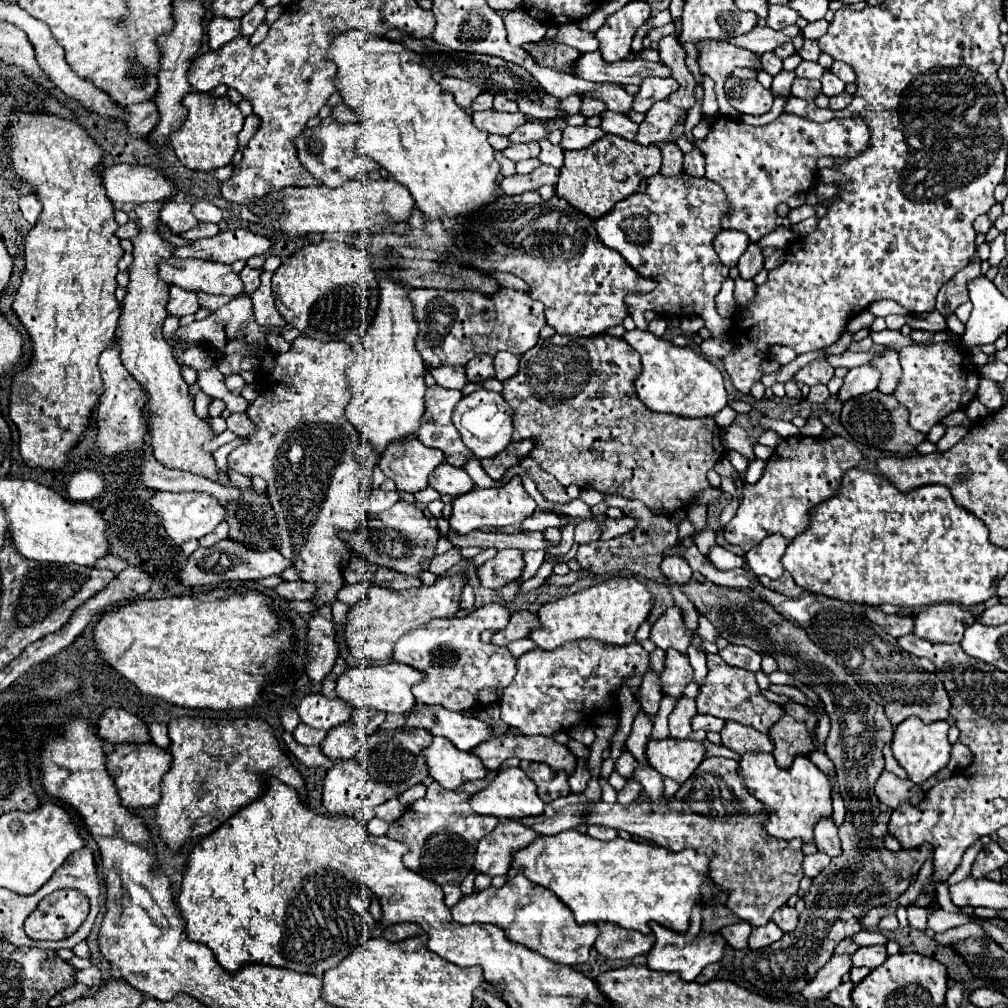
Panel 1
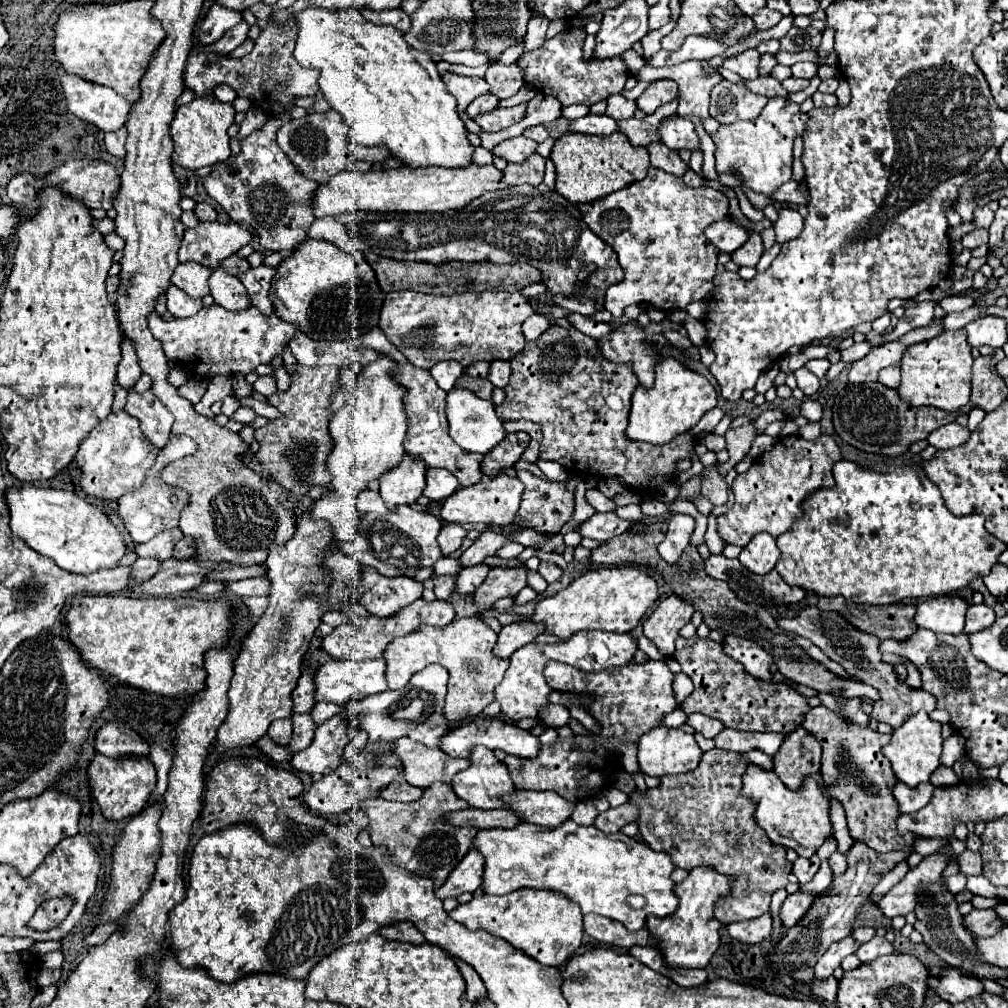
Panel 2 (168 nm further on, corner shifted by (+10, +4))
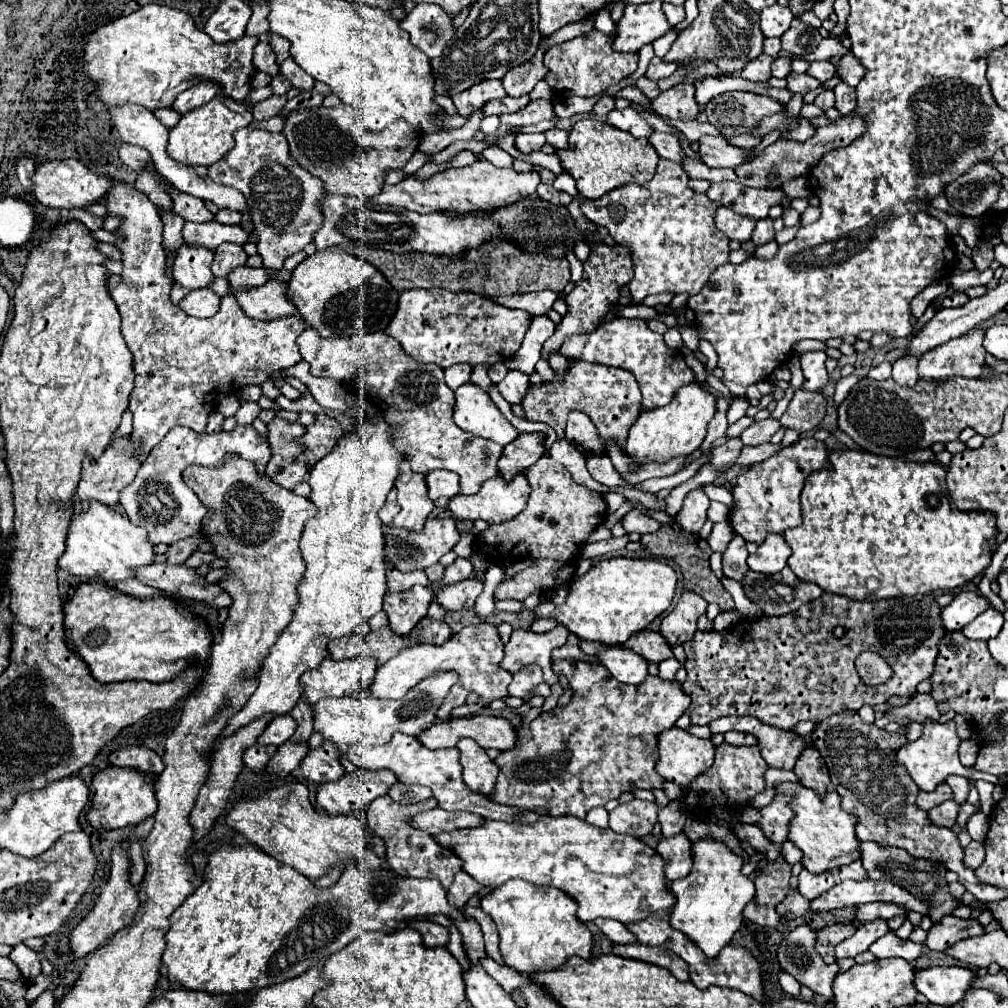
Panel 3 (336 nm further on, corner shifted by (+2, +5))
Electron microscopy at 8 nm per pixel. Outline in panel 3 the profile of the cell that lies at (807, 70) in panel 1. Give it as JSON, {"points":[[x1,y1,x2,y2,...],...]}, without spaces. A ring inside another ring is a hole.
{"points":[[812,61,810,69,808,69,808,75,816,77,820,83,832,79,834,73,836,73,836,67,832,63,828,63,828,61]]}

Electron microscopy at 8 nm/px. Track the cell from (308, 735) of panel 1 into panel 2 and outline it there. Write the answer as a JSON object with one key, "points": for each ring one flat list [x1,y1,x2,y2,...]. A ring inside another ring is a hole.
{"points":[[284,718,284,720,274,722,274,724,268,728,268,734,274,738,274,742,286,746,286,744,292,740,292,720,290,720,290,718]]}

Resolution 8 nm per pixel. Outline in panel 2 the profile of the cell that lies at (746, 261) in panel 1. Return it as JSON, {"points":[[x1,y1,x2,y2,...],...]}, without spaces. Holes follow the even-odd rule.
{"points":[[750,232,748,242,732,254,732,260,738,266,756,266,758,260,760,260,760,256,762,256,762,252,764,252,764,248,762,248,760,234,758,232]]}

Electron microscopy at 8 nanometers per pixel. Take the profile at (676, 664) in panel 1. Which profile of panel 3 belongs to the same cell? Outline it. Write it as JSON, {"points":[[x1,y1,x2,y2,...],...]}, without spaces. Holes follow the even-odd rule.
{"points":[[554,661,556,675,566,675,572,699,568,705,558,705,550,713,542,713,532,723,518,727,518,743,510,751,502,751,494,763,500,767,494,791,488,799,500,805,516,807,520,811,544,809,550,817,572,815,584,819,594,807,604,807,610,799,618,799,622,793,636,789,664,789,664,779,656,771,658,735,678,721,690,705,690,697,682,691,676,681,662,681,660,677,648,675,646,683,636,687,618,683,604,665,584,661]]}

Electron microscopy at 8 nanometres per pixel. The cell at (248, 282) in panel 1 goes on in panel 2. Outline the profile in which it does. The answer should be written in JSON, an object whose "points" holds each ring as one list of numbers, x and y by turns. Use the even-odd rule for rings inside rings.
{"points":[[228,256,220,266,222,266,228,274,234,274,234,276,238,276,238,274,242,274,242,272,246,272,246,270,250,268,250,264,248,264,244,258,238,258,238,256]]}

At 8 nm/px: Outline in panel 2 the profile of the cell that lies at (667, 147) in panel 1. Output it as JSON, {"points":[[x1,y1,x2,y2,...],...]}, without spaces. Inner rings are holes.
{"points":[[652,142,648,146,648,152,650,152,650,164,664,170,664,172,670,172,674,176,684,176,688,164,682,162,680,154,672,148,666,148,662,142]]}

